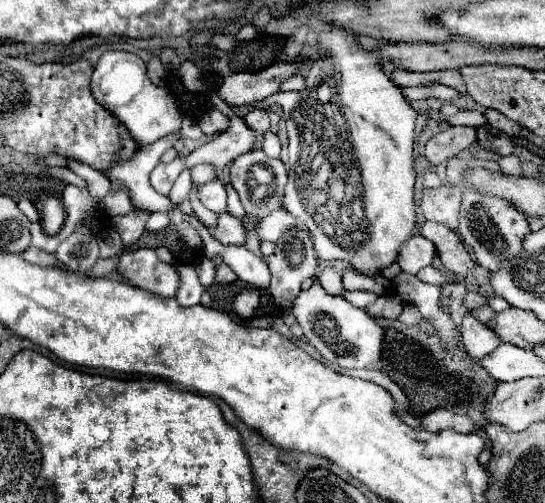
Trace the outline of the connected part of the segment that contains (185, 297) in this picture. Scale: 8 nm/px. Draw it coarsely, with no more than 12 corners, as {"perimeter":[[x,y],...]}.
{"perimeter":[[178,267],[182,277],[176,301],[182,307],[198,305],[204,287],[194,267]]}

